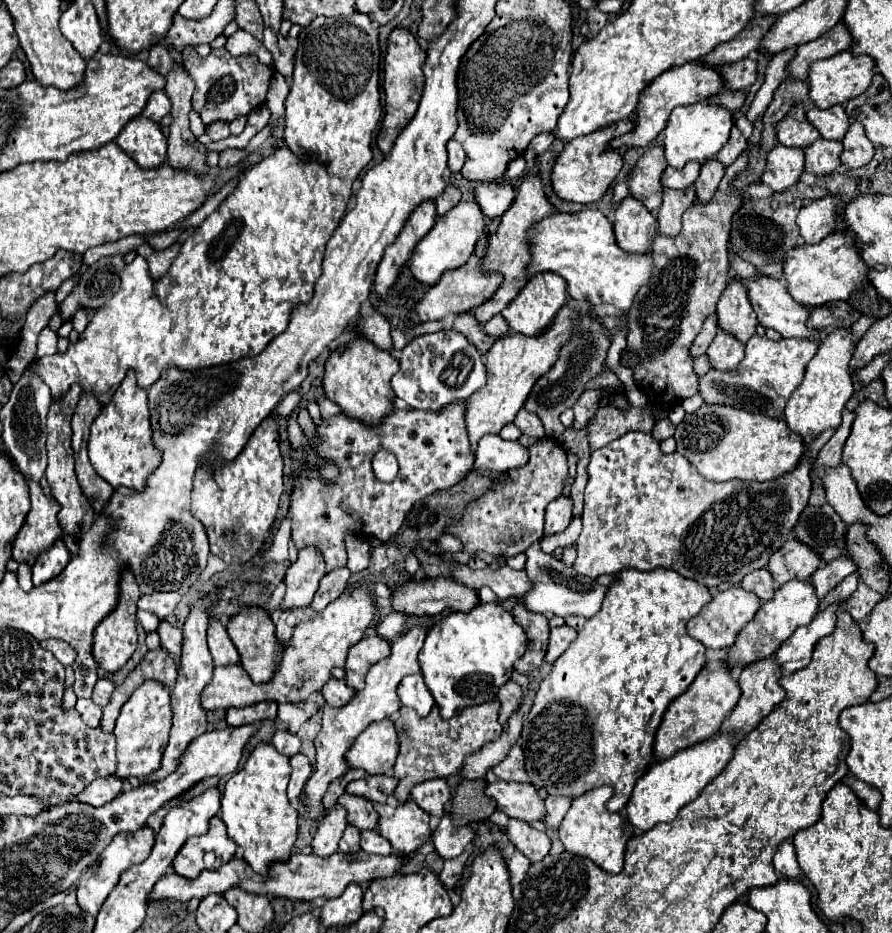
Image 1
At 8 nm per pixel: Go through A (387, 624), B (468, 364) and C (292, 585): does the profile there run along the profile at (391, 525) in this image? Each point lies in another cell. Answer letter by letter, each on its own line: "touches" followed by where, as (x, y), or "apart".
A: apart
B: touches (435, 410)
C: touches (318, 550)

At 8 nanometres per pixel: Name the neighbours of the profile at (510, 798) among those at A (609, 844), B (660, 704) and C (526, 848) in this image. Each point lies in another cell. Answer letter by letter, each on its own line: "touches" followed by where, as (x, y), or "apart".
A: touches (545, 809)
B: touches (535, 787)
C: touches (525, 821)

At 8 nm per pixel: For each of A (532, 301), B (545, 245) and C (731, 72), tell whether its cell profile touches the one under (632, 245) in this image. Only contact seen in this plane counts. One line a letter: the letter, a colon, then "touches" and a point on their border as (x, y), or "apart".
A: apart
B: touches (621, 247)
C: apart

